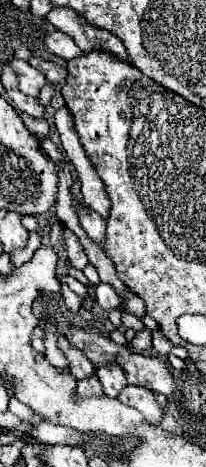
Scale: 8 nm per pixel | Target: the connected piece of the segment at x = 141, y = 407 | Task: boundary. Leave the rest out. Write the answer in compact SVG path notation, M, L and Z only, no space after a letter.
M128 385L124 391L120 391L120 395L116 397L120 403L124 405L130 405L130 407L136 407L150 425L156 425L164 411L162 407L156 403L156 397L152 391L144 389L144 387L138 387L138 385Z

